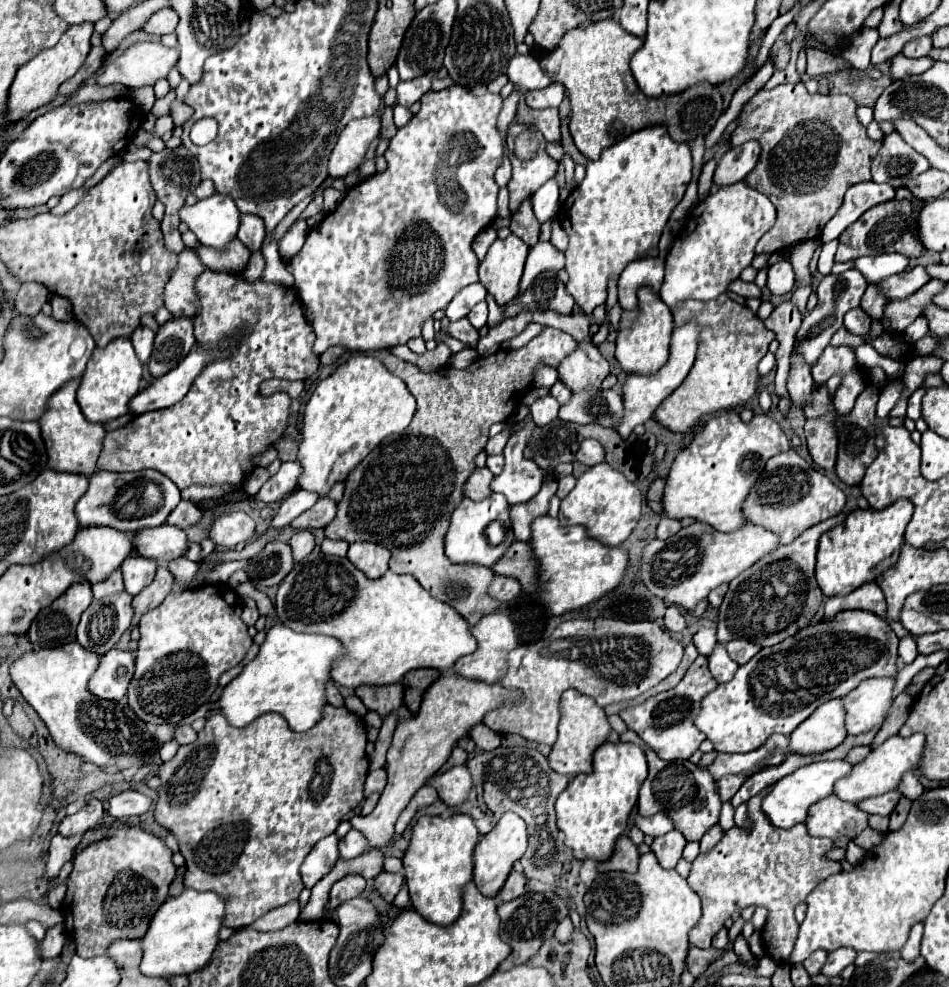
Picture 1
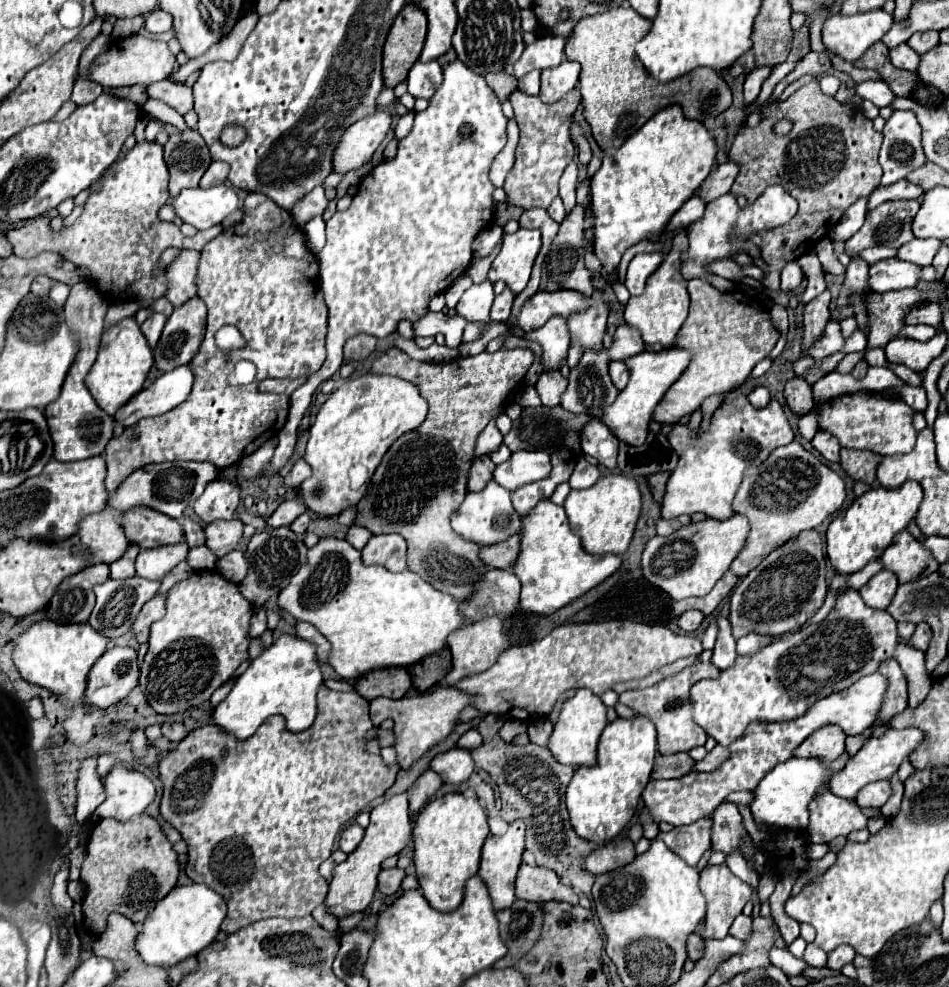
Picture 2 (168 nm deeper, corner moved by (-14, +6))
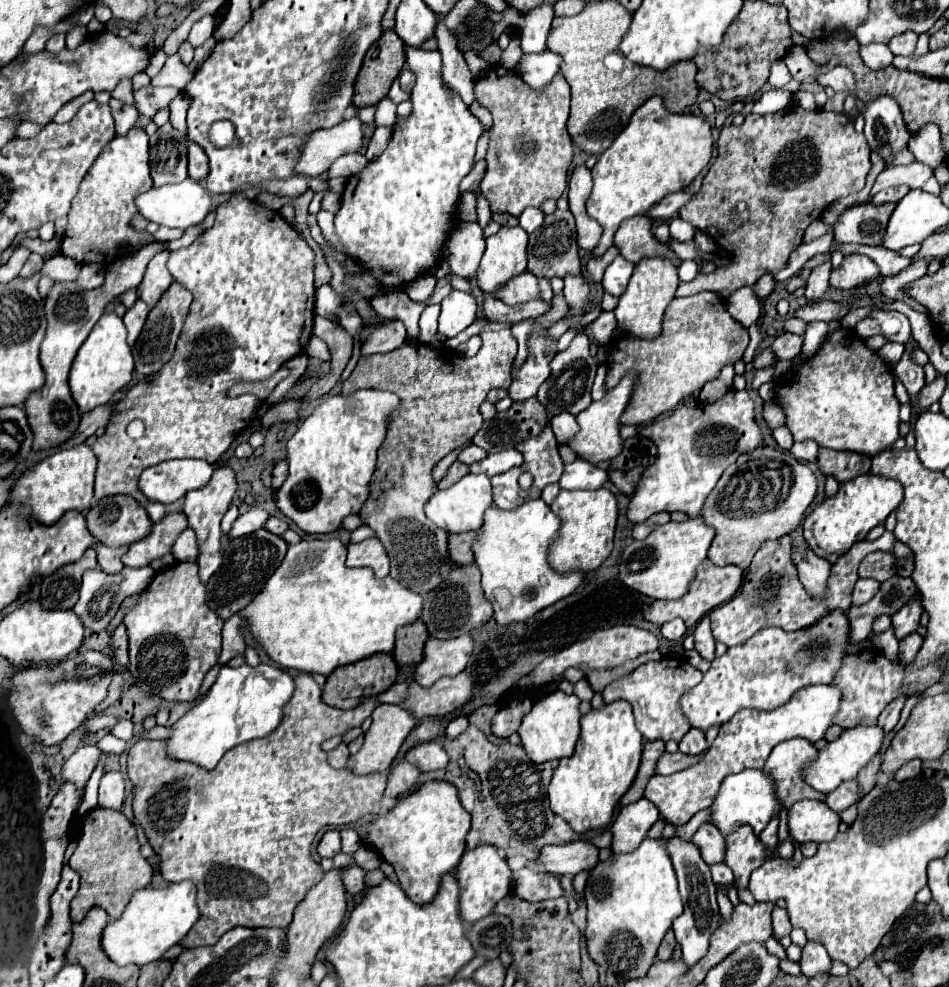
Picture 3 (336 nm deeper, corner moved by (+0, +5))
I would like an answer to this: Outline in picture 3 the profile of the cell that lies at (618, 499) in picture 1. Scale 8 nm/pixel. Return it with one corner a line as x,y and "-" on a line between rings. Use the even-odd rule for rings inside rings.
561,490
551,504
553,514
559,516
561,528
557,540
549,546
549,564
555,572
591,572
603,564
613,550
613,534
617,522
617,500
607,490

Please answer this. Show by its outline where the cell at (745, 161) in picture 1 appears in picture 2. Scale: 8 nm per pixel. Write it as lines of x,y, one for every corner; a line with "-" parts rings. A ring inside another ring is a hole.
729,159
727,163
723,163
723,165
719,165
719,167
703,181
703,185
701,185
701,189
697,191
697,195
701,195
701,197
705,199
705,203
709,203
709,201
713,201
715,197
721,197
721,195
729,193
735,177
739,175
739,169
741,169
741,165
737,165
737,163
731,161
731,159

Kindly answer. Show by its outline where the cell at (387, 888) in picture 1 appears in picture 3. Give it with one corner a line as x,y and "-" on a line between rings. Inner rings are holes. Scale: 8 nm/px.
349,866
341,872
341,880
349,894
359,894
365,888
365,870
359,866

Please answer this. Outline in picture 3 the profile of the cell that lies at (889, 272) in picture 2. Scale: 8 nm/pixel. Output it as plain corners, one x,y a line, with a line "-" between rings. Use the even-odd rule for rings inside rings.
849,254
843,258
843,262
837,270
831,270
829,286
841,288
841,290
851,290
851,288
857,288
861,282
875,280
875,278
881,278
881,274
873,260
869,260
863,254

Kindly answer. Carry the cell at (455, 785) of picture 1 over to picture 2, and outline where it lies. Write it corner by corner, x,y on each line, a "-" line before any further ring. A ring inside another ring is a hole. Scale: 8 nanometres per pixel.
453,747
445,753
439,753
431,761
431,769
443,777
445,783
461,785
465,783
473,773
473,757
467,749

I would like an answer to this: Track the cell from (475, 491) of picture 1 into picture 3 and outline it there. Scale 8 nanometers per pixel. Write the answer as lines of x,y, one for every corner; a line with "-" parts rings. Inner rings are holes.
453,462
451,468
447,470
447,474
443,476
443,480
439,482
439,488
441,488
441,490
443,490
443,488
449,488
449,484
461,480
465,474
469,474
469,466
463,464
463,462

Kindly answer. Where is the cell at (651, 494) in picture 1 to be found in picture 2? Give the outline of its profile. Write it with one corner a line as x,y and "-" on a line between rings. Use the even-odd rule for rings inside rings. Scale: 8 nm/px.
657,473
653,477
649,477
649,485
651,485
651,493
653,493
653,499
657,503
663,501
663,495
665,495
665,485
667,485
667,479
669,479
669,473

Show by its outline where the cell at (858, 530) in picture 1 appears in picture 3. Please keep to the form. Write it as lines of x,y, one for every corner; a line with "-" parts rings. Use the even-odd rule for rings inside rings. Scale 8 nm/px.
861,474
855,480
843,482
833,498
825,498
805,518
805,540
817,556
835,562
841,554
845,554
845,550
849,550
849,546
863,540
871,528
883,524
885,518
901,504
901,498
903,486
897,480
877,474

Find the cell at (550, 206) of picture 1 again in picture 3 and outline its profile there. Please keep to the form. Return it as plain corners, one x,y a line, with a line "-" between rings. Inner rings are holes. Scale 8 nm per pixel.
525,208
519,216
519,226
525,230
525,232
533,232
537,230
537,224
543,222
543,212
539,208

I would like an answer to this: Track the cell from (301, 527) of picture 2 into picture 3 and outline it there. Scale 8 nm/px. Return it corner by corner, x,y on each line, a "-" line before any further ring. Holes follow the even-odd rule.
271,516
271,518
267,518
267,522
265,522
265,530
269,530
271,534
281,536
281,534
287,530
287,524
285,524
283,520
279,520
279,518

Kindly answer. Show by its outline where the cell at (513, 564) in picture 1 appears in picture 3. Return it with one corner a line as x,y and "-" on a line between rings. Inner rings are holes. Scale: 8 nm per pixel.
461,532
461,534
449,534
449,558
455,564
473,564
473,550
471,544
475,540
475,532

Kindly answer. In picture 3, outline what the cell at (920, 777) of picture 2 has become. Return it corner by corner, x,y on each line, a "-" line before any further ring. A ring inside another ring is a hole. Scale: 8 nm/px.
915,758
915,760
907,762
905,766
901,766
901,770
895,772
895,780
901,782
901,780
907,780
907,778
915,778
919,774
919,770
921,770
921,760

